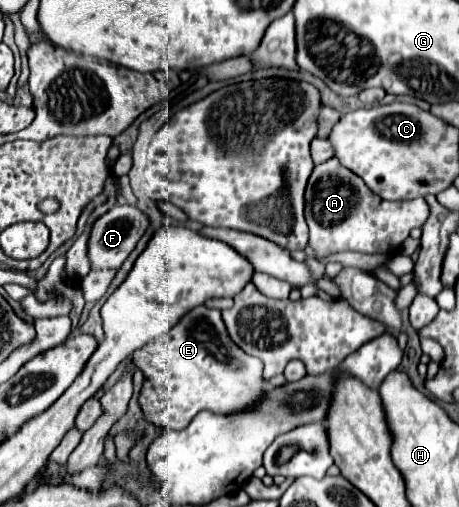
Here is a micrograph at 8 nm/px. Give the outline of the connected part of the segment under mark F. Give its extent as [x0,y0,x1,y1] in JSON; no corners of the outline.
[87,205,149,271]

